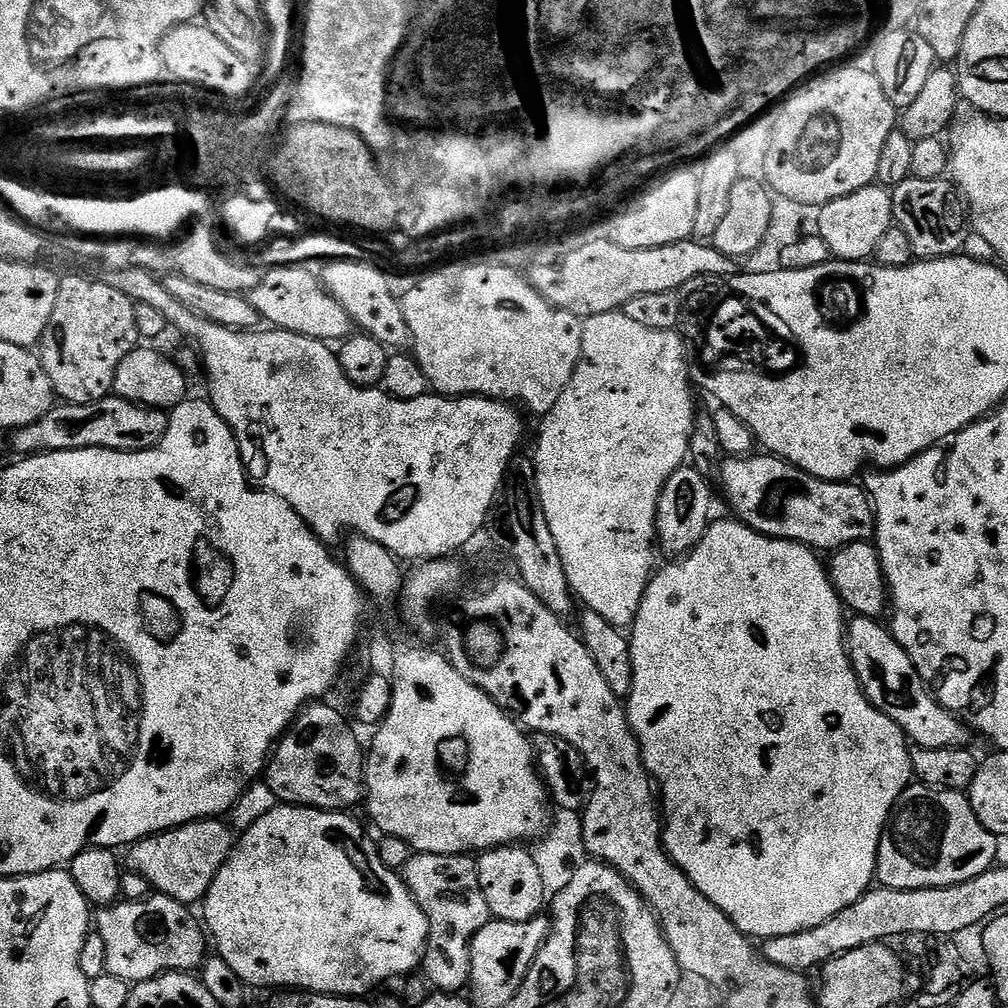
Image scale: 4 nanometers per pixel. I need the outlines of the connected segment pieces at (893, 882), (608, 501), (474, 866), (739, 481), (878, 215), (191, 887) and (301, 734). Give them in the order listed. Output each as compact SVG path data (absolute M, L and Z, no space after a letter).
M916 782L896 799L896 807L880 836L876 880L894 890L945 888L970 882L970 878L978 878L997 863L996 844L998 838L978 822L964 792L927 788Z
M623 310L594 314L583 321L582 354L566 390L562 390L562 398L554 402L554 410L550 410L539 421L540 437L536 440L536 489L542 510L546 514L546 526L550 526L550 534L554 534L554 546L558 546L558 558L562 558L562 570L566 570L566 582L572 587L573 597L584 603L583 607L594 614L602 614L606 622L615 628L624 630L632 625L638 614L638 606L648 589L648 581L654 575L658 541L656 539L656 515L658 502L666 482L678 469L685 467L689 459L688 447L690 434L694 430L694 422L698 415L696 404L692 401L692 384L688 381L688 364L684 361L684 344L680 341L680 332L673 330L649 330L626 318Z
M417 852L406 862L402 870L404 885L418 902L422 914L428 919L428 972L440 980L439 987L452 990L456 983L467 985L472 975L472 940L493 919L490 906L486 906L486 894L478 882L478 863L471 855L451 856L450 854L430 854Z
M749 454L728 458L720 465L718 481L724 487L724 496L733 508L735 519L748 525L755 532L773 536L779 540L793 540L807 548L831 554L847 544L863 544L876 535L876 513L868 499L867 492L856 482L823 480L795 468L787 460L771 454Z
M879 183L867 184L862 190L854 190L854 194L846 194L846 198L834 198L834 202L819 205L818 212L818 235L837 260L867 261L875 253L878 242L882 242L882 234L894 226L891 191Z
M223 819L195 820L180 828L172 828L169 832L137 840L127 849L126 864L131 871L142 874L142 878L146 878L146 882L150 882L152 889L159 895L196 906L203 901L214 878L218 878L218 870L222 870L228 861L233 847L233 829Z
M313 702L280 737L266 765L266 783L281 805L323 808L326 812L352 810L366 796L366 752L348 720L328 702Z

